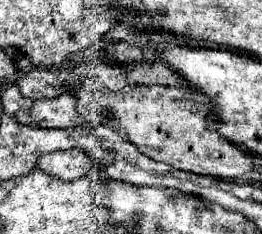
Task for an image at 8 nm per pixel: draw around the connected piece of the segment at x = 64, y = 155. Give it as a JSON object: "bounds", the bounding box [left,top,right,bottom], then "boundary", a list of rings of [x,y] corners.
{"bounds":[35,149,95,181],"boundary":[[[71,149],[71,151],[45,153],[43,157],[39,157],[35,167],[43,169],[45,173],[61,181],[75,181],[83,177],[91,167],[95,167],[95,161],[81,149]]]}

